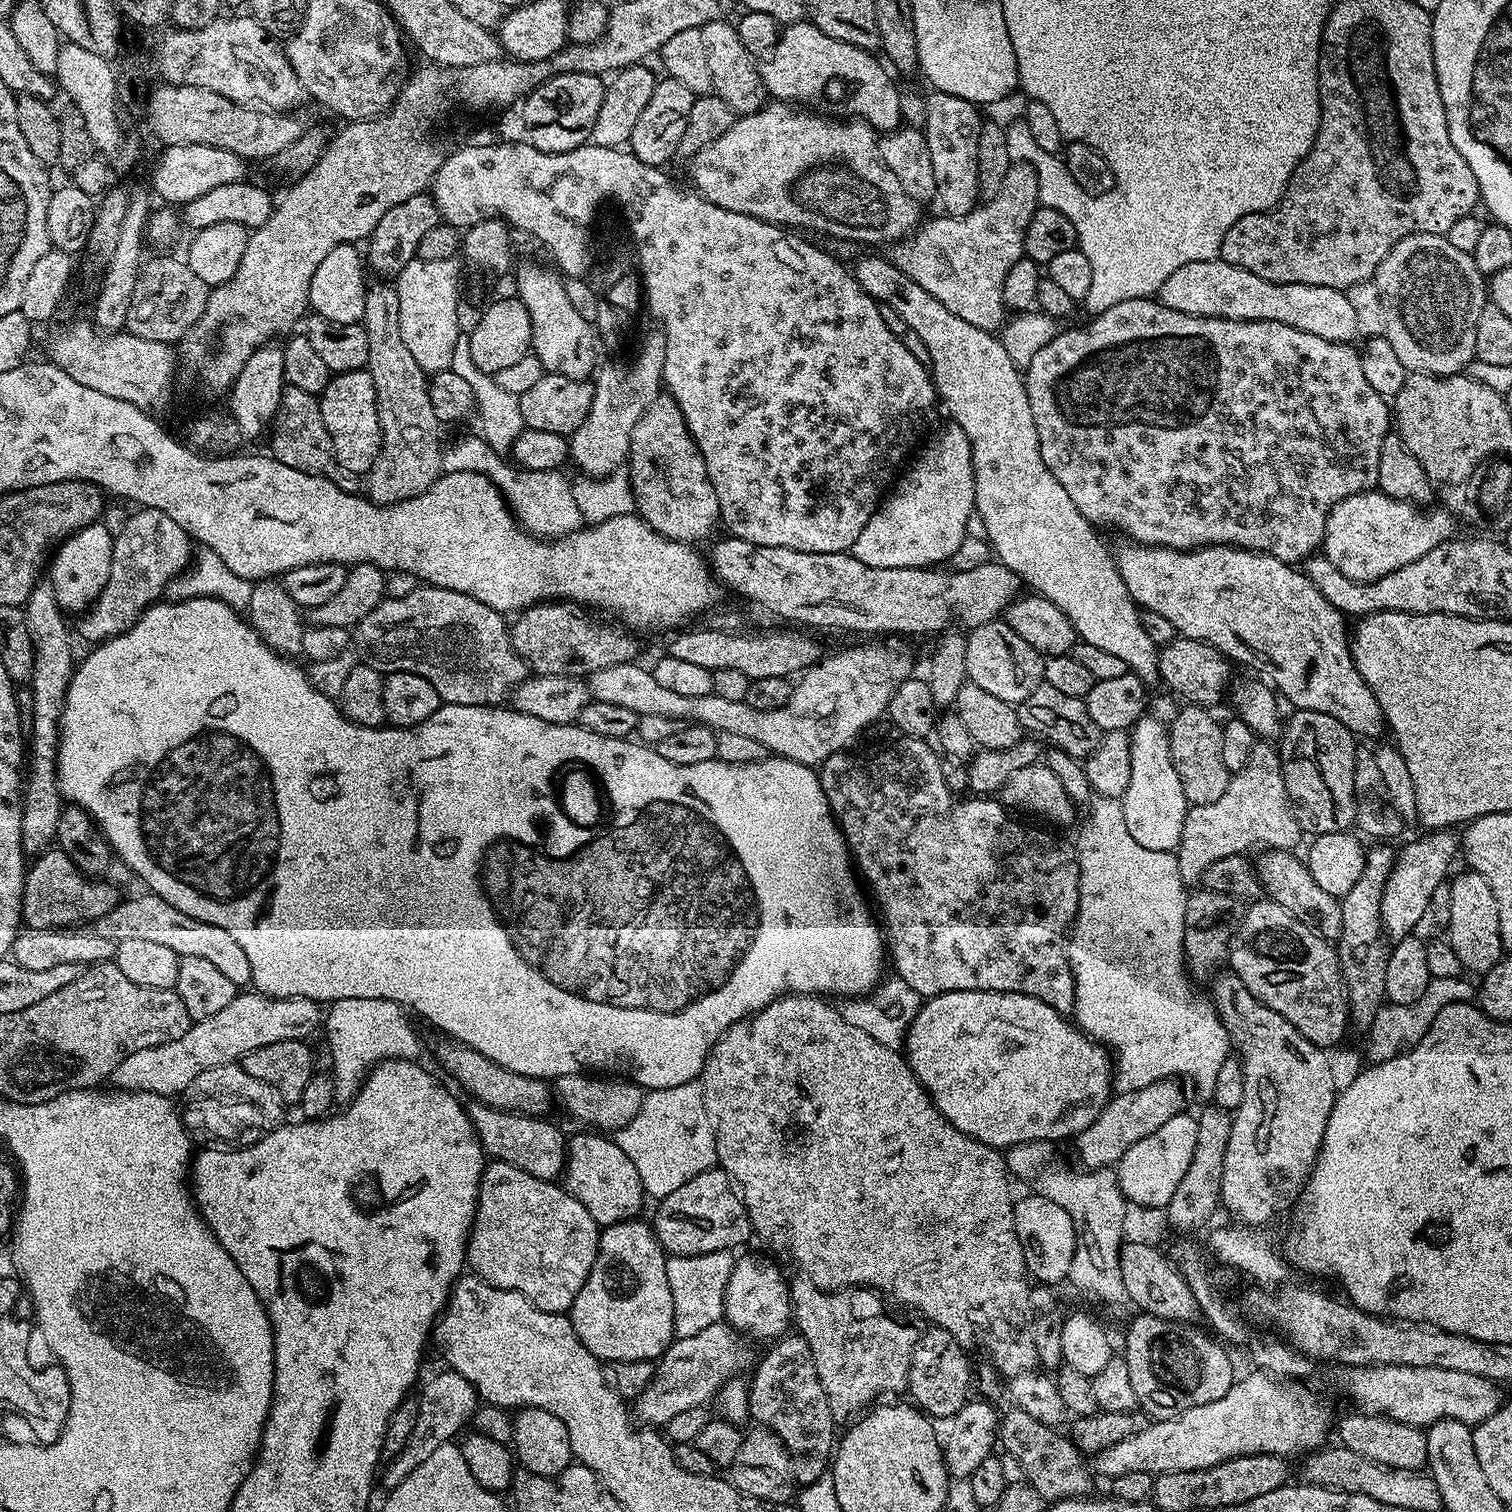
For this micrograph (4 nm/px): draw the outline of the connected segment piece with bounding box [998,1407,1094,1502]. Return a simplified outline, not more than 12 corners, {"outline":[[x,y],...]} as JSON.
{"outline":[[1020,1408],[1000,1416],[1003,1451],[1046,1502],[1087,1497],[1094,1476],[1063,1431]]}

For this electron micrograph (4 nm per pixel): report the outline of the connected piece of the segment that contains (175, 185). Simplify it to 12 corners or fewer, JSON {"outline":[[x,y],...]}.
{"outline":[[167,146],[152,188],[189,204],[246,176],[244,159],[218,146]]}

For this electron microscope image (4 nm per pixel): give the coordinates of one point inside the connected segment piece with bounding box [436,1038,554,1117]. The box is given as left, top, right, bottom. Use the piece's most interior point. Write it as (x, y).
(489, 1083)

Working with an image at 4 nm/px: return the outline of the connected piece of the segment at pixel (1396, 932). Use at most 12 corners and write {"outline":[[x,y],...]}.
{"outline":[[1438,828],[1396,852],[1382,890],[1389,941],[1413,935],[1462,848]]}

